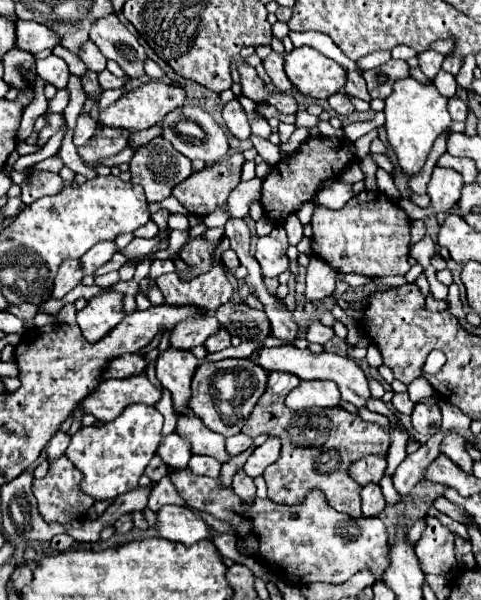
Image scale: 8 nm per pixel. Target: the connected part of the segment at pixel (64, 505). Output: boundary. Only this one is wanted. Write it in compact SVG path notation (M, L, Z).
M66 457L52 461L48 475L44 479L34 479L32 487L42 519L64 525L84 517L86 511L94 505L94 499L80 493L80 481L82 475Z

